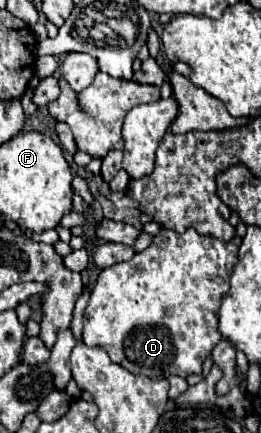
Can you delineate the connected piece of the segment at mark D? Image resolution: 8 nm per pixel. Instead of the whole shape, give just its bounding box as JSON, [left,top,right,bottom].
[83,228,237,378]

